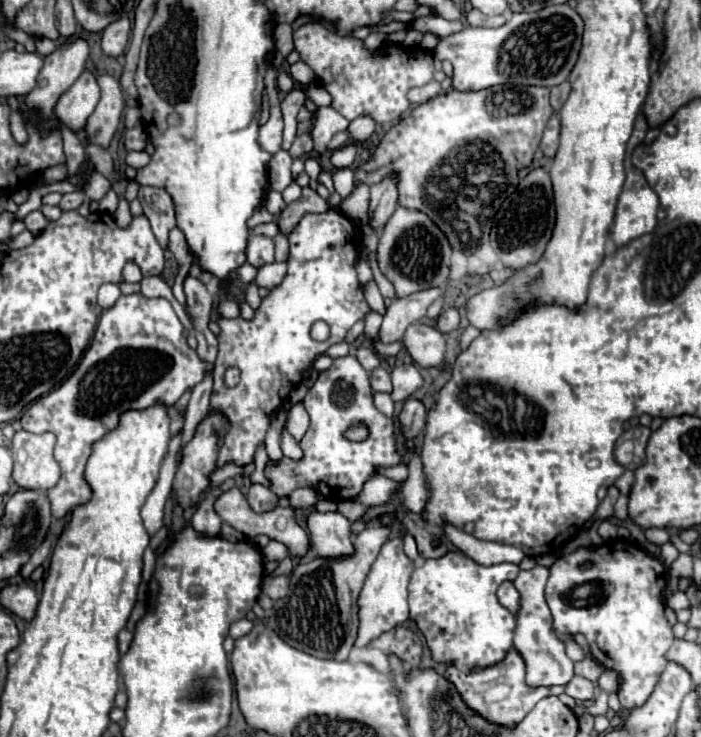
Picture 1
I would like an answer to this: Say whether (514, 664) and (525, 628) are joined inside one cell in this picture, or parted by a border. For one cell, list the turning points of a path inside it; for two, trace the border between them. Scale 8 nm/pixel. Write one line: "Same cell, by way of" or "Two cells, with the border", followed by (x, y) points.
Two cells, with the border (513, 647), (516, 647), (516, 650), (520, 652), (522, 658), (524, 658), (524, 662), (526, 663), (525, 681), (530, 686), (533, 687), (550, 687)

